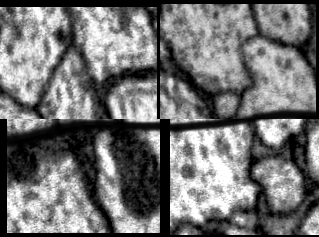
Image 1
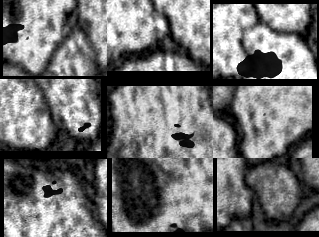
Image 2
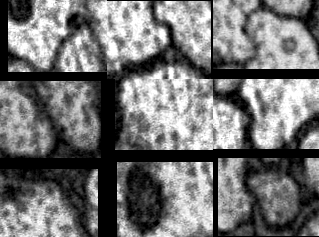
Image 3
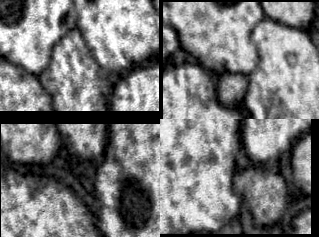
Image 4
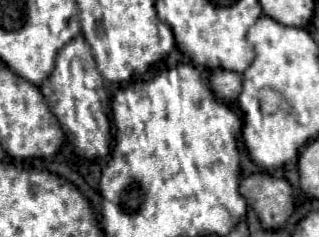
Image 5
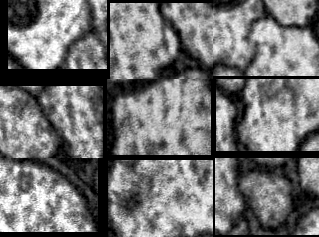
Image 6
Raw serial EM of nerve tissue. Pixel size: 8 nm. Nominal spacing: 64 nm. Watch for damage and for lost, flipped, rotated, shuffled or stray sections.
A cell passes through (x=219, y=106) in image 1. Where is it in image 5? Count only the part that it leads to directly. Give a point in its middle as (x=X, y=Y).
(x=226, y=85)

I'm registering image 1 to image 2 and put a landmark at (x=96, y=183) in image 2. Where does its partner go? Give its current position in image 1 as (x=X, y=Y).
(x=97, y=163)

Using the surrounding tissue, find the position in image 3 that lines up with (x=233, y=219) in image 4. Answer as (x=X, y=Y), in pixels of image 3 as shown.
(x=246, y=220)

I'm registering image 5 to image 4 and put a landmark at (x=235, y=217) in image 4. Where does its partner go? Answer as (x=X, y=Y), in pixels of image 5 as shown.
(x=243, y=220)

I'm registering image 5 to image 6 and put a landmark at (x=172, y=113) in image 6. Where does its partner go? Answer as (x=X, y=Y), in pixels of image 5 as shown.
(x=173, y=116)

